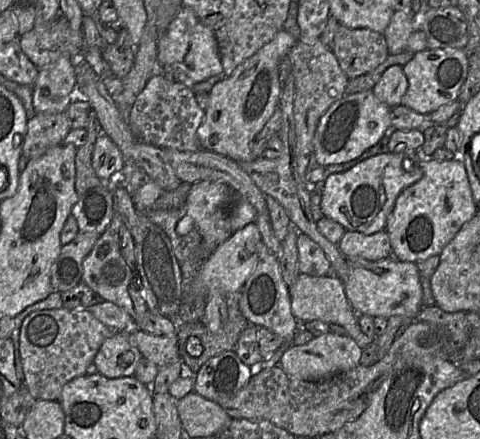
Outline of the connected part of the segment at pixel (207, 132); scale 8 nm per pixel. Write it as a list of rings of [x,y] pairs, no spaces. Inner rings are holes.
[[[280,30],[269,43],[238,65],[230,76],[211,88],[209,104],[197,129],[201,149],[213,151],[236,162],[256,158],[251,151],[251,142],[278,106],[279,64],[296,42],[291,34]]]

